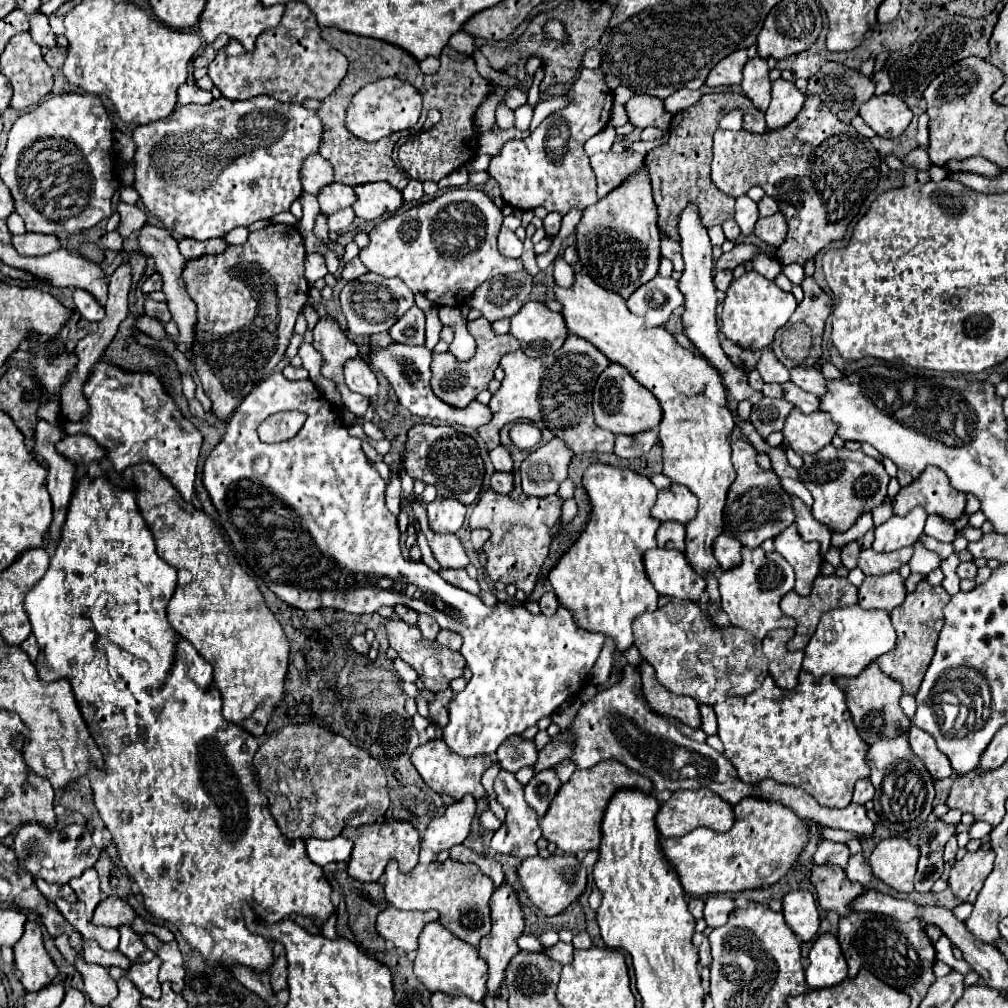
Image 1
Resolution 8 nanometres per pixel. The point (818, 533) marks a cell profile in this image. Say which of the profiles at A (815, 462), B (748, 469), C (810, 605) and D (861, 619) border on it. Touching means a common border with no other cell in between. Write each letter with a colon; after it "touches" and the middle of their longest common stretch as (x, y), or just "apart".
A: touches (818, 520)
B: touches (792, 508)
C: apart
D: apart

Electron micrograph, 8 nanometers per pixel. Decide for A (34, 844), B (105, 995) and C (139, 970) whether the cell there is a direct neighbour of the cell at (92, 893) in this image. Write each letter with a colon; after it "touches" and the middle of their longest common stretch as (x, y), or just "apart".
A: touches (80, 874)
B: apart
C: apart

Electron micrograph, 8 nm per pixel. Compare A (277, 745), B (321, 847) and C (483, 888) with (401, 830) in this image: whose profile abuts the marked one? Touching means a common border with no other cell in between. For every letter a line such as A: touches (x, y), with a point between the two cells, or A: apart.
A: touches (357, 825)
B: touches (351, 842)
C: touches (398, 868)

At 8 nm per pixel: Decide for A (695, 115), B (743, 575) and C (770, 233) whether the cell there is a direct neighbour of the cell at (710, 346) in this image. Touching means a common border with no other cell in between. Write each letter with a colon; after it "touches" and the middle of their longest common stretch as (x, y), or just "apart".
A: touches (698, 215)
B: apart
C: apart

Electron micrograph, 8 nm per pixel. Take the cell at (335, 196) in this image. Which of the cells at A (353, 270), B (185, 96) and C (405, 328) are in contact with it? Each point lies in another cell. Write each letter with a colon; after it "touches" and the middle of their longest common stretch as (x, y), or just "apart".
A: apart
B: apart
C: apart

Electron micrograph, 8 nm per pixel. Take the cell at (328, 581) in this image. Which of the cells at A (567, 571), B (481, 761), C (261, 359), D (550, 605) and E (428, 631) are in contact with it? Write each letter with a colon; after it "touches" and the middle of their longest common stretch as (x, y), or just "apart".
A: touches (580, 626)
B: touches (458, 752)
C: touches (248, 394)
D: touches (552, 614)
E: touches (432, 617)

